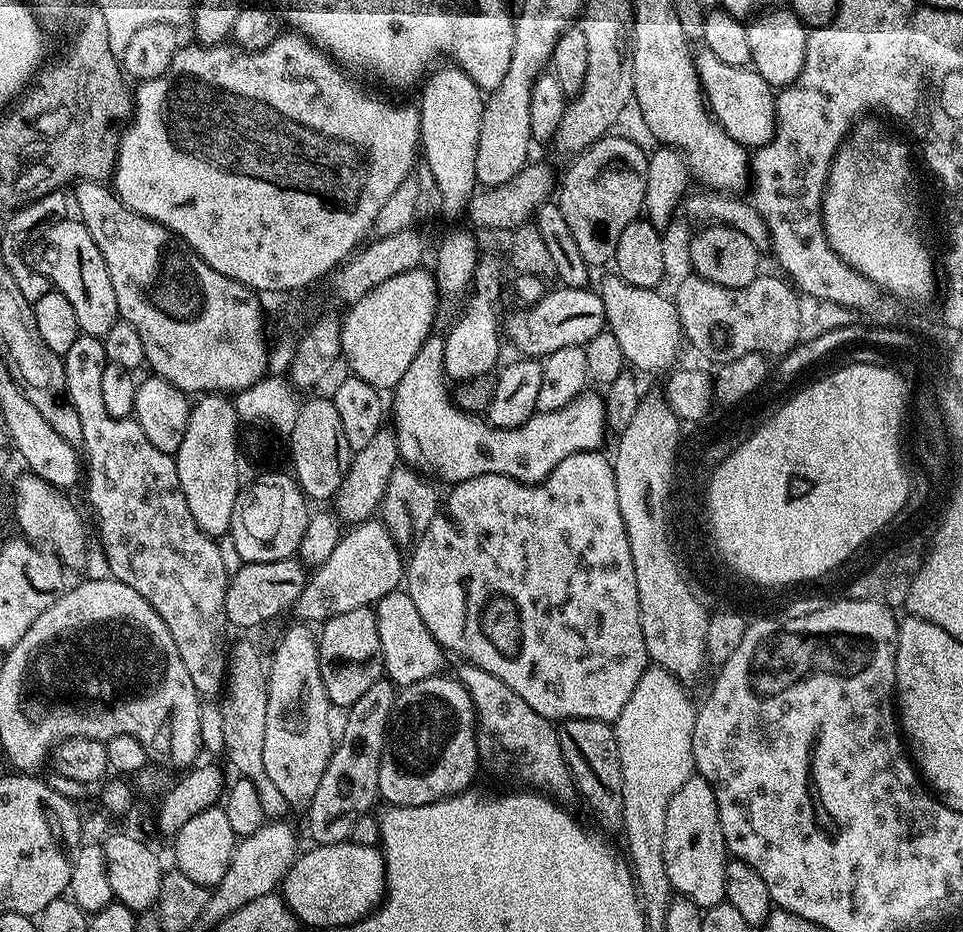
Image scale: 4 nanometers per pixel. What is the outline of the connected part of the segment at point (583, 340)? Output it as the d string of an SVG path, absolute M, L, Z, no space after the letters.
M557 287L557 292L544 296L516 324L516 344L528 358L543 358L554 350L585 346L592 338L605 331L604 307L599 291L583 288Z

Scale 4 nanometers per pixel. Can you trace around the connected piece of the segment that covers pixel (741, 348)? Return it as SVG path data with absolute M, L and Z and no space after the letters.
M688 274L688 277L677 286L676 296L674 295L683 339L687 343L689 340L698 351L705 352L716 366L730 362L734 358L742 358L751 352L758 352L765 358L784 356L785 353L801 343L799 336L799 328L802 325L802 316L800 319L801 297L797 295L793 285L787 279L776 276L761 274L754 282L750 282L750 286L727 288L718 286L714 282L706 282L698 275Z

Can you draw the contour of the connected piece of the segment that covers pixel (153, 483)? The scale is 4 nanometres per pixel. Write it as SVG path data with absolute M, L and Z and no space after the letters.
M81 334L62 359L66 370L68 401L74 406L78 423L82 425L80 444L86 478L88 474L88 504L96 519L96 532L104 547L104 560L112 571L109 572L111 579L126 582L126 586L138 590L138 594L150 602L158 618L166 622L166 630L170 630L170 638L174 638L174 646L178 646L178 655L190 674L190 682L194 682L194 690L205 701L215 701L224 691L225 673L228 671L224 642L228 615L224 613L224 598L230 572L224 566L220 544L194 522L180 489L173 453L158 450L158 446L154 446L154 442L142 434L142 426L135 418L120 419L106 412L101 387L106 365L103 339Z

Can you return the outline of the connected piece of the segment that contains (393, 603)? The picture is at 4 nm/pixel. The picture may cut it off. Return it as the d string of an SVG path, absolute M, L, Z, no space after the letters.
M395 590L386 594L375 602L374 611L384 659L383 675L393 685L405 688L414 682L422 682L422 678L441 675L440 666L444 660L440 654L442 646L437 643L434 634L430 634L426 622L422 622L422 616L418 614L418 608L408 597L407 591Z

